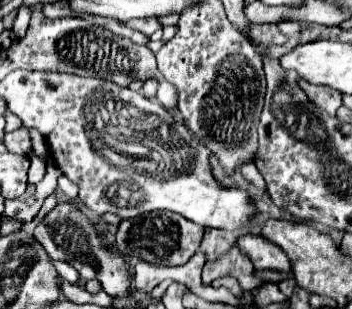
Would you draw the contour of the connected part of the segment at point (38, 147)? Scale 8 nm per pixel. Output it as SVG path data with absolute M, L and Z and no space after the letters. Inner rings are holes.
M29 128L30 136L32 138L32 149L40 158L44 158L47 162L48 147L44 136L35 128Z

